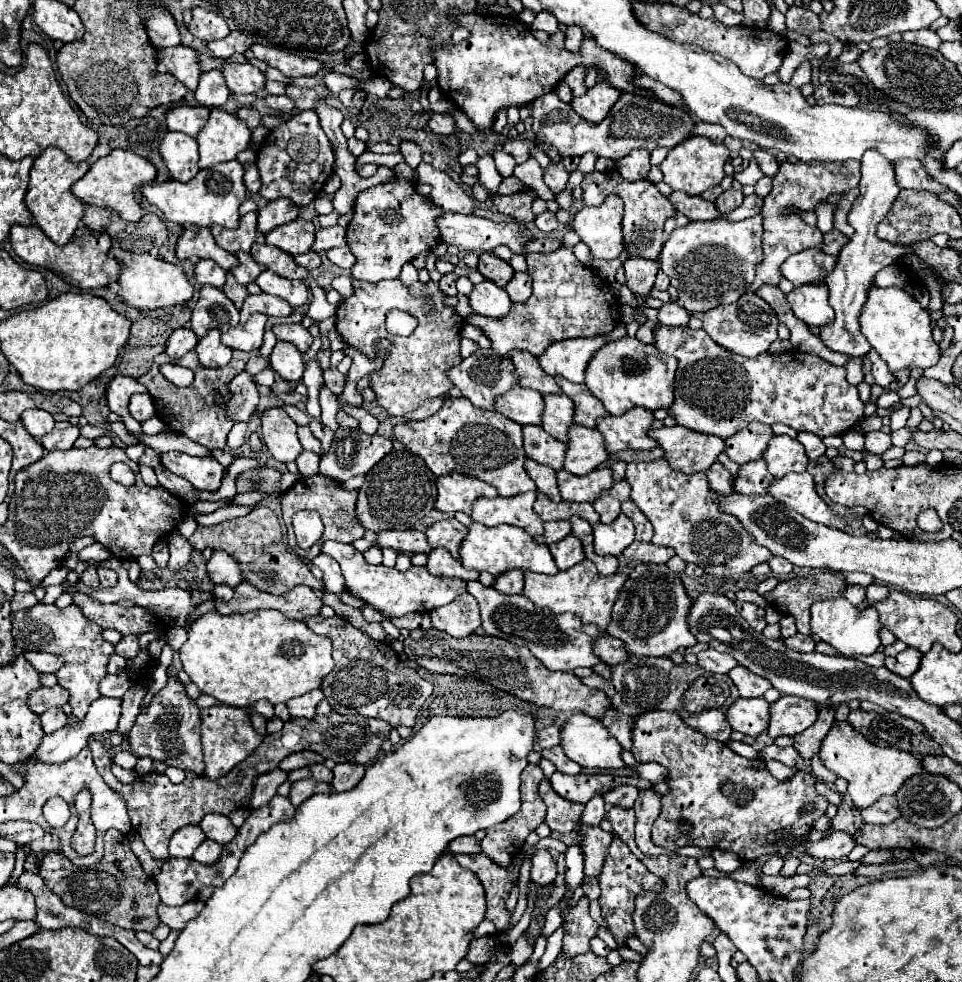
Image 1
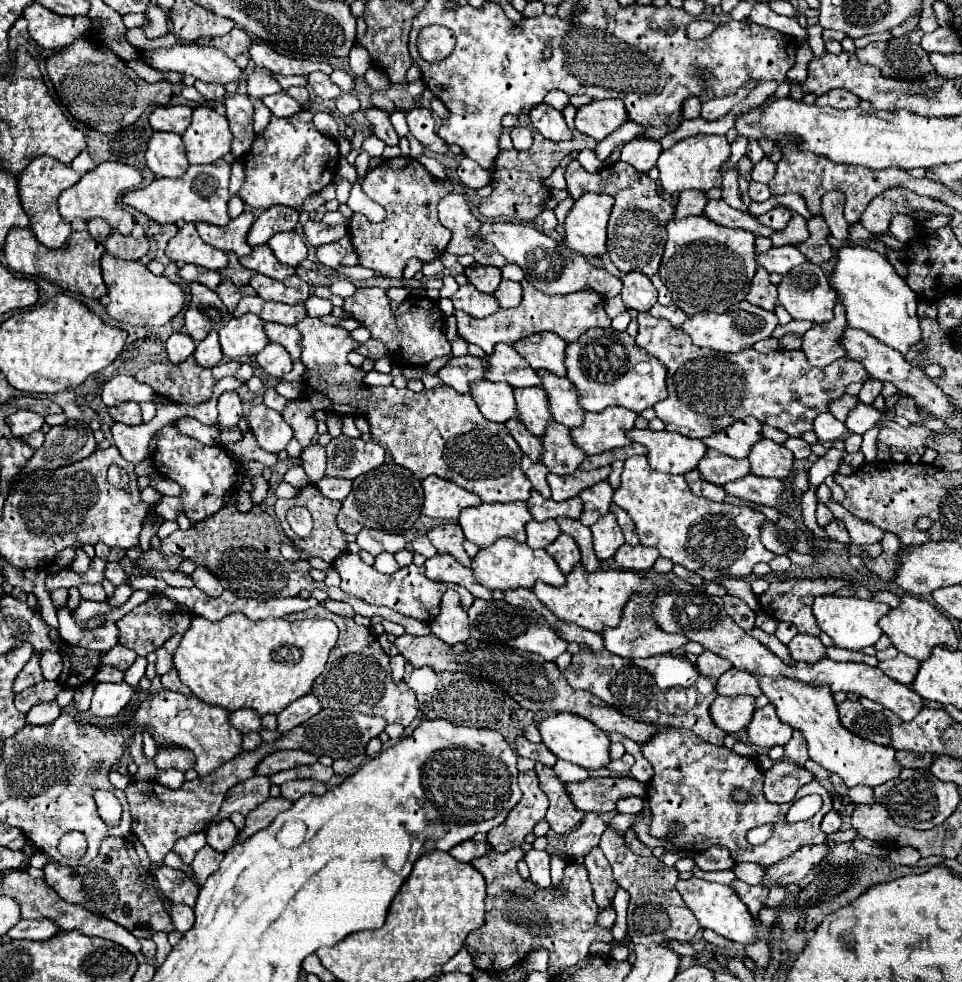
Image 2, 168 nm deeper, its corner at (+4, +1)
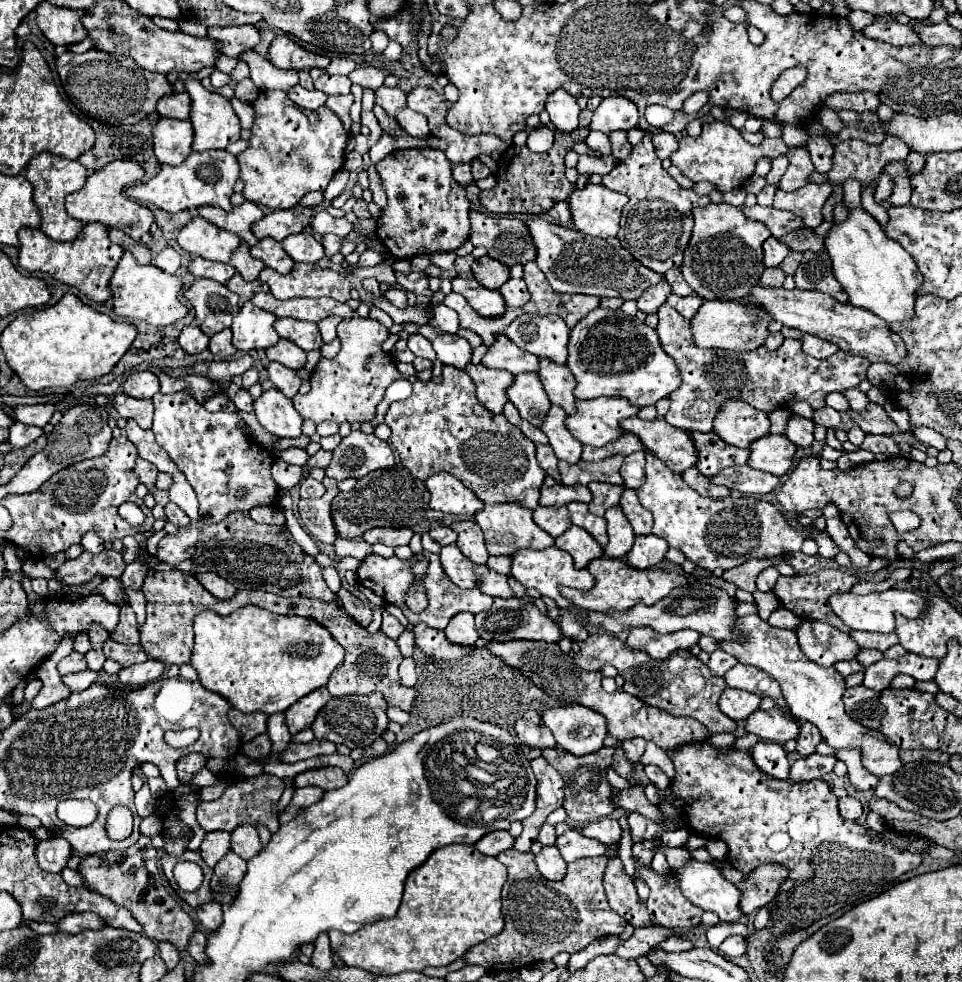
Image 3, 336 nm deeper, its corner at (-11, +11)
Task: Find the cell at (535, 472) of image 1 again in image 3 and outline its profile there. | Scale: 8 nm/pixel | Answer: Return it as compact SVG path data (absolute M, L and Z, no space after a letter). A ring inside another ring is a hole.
M536 445L536 457L538 457L538 463L540 467L556 481L560 481L560 473L558 473L558 459L552 451L550 445Z

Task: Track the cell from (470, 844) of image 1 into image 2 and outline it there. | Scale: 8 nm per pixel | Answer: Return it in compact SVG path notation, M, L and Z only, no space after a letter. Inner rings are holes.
M465 841L465 843L457 845L457 847L453 847L449 853L451 853L457 861L471 863L471 861L477 859L477 857L483 857L487 851L489 851L489 845L487 845L487 843L479 843L479 841Z

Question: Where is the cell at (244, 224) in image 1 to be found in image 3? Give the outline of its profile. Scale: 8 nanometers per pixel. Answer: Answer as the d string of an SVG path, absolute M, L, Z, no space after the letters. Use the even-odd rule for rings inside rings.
M244 201L242 205L234 207L232 213L224 213L222 209L216 209L216 207L210 207L210 205L204 205L198 209L198 215L208 219L210 223L218 225L220 229L226 229L226 231L232 231L234 235L238 235L242 241L246 241L250 247L256 245L256 237L252 233L252 223L262 219L264 213L262 209L252 203L252 201Z

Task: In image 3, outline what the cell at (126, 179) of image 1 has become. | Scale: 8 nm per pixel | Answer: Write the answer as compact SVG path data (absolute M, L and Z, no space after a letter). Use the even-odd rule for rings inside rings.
M132 159L112 161L112 163L108 163L104 169L94 171L94 173L88 177L86 185L84 185L80 191L70 193L70 195L66 197L66 211L68 211L72 217L76 217L76 219L80 219L80 221L84 221L84 223L100 221L100 223L106 225L106 227L122 229L122 231L128 233L134 241L140 241L142 235L144 235L146 231L150 231L150 227L152 227L152 223L154 223L154 213L152 213L148 207L138 205L136 201L132 201L124 191L126 191L126 187L136 185L138 181L142 181L144 173L146 173L146 171L144 171L136 161L132 161Z

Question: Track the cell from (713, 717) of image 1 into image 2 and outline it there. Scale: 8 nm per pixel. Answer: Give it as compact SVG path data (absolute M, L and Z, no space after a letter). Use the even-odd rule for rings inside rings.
M581 645L581 651L571 657L571 665L563 671L573 689L587 689L617 711L647 721L653 725L693 729L695 735L713 745L723 745L725 733L713 723L709 707L717 697L715 679L705 677L685 657L661 655L649 659L623 659L611 655L607 649L591 651Z

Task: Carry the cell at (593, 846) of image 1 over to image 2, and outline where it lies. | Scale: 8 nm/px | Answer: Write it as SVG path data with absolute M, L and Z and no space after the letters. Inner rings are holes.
M595 847L587 857L585 857L585 867L589 871L589 879L593 885L593 897L599 909L611 907L613 897L617 891L617 883L613 879L613 871L599 847Z

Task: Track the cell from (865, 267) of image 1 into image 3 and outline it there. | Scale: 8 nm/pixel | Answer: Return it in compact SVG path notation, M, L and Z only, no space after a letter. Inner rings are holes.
M804 335L802 337L802 347L804 347L804 353L816 357L816 359L826 359L830 357L832 353L836 353L836 345L832 345L830 341L824 341L816 335Z

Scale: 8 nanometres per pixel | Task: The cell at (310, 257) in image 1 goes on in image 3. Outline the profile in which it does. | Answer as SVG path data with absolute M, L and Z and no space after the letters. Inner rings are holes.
M366 249L358 259L358 267L374 267L378 263L382 263L382 255L376 251L370 251L370 249Z

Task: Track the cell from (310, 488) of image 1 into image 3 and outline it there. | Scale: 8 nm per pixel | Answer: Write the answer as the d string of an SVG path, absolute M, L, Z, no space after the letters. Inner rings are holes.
M324 479L326 493L318 499L300 499L298 503L298 513L300 513L300 523L312 535L314 539L322 543L334 545L338 539L338 531L332 519L332 499L338 495L336 481Z

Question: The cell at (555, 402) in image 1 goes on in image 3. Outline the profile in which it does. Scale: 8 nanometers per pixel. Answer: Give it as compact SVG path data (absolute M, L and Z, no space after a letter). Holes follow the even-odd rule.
M520 373L514 379L514 385L508 389L510 403L516 405L520 415L532 425L540 427L548 415L552 403L544 393L544 385L536 373Z

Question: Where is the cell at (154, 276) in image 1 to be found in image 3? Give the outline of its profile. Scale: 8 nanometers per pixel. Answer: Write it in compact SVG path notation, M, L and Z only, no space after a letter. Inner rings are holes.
M124 251L114 275L112 275L112 297L114 297L114 313L128 319L144 319L150 325L170 325L182 319L188 313L182 295L182 277L170 275L154 265L138 265L130 251Z

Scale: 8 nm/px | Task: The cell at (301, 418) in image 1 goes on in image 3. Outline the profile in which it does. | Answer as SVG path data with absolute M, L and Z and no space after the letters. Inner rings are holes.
M270 363L268 373L270 373L270 381L274 383L274 387L280 389L286 397L292 399L298 393L302 383L298 371L288 369L282 363Z

